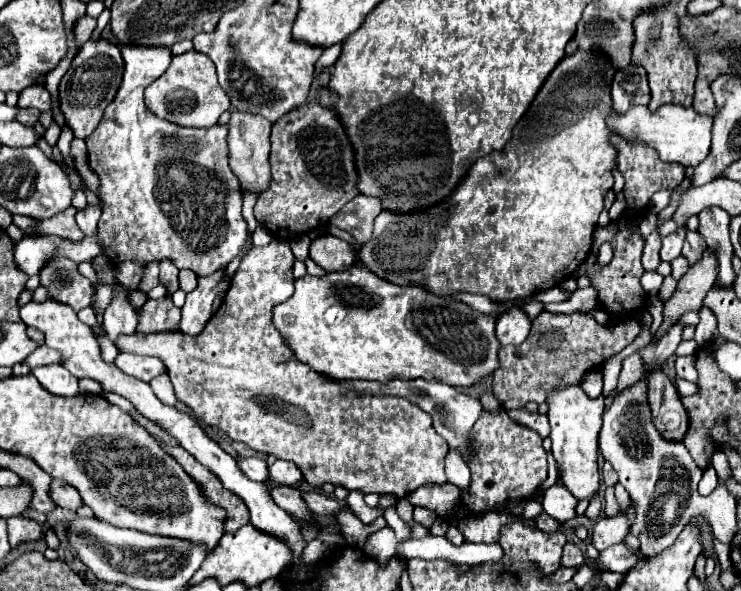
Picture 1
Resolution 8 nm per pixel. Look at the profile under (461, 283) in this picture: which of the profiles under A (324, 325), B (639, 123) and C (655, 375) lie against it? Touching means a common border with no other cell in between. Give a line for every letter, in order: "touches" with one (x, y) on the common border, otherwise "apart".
A: touches (383, 277)
B: touches (608, 123)
C: apart

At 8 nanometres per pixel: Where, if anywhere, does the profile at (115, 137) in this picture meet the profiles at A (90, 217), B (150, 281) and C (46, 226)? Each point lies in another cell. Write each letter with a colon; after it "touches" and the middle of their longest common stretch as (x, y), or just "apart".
A: touches (97, 223)
B: touches (151, 262)
C: touches (61, 237)

